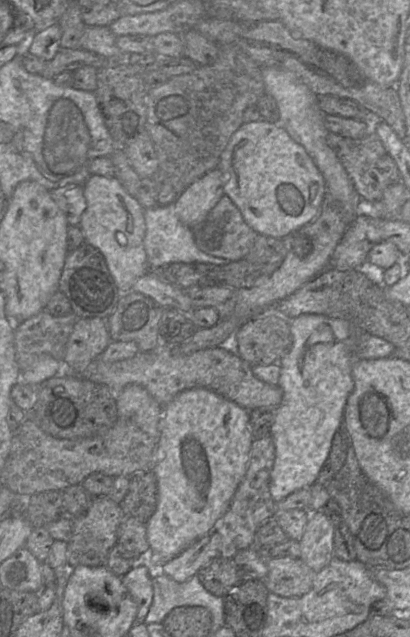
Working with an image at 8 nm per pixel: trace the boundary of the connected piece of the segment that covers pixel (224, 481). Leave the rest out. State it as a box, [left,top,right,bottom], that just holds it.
[146,388,254,563]

